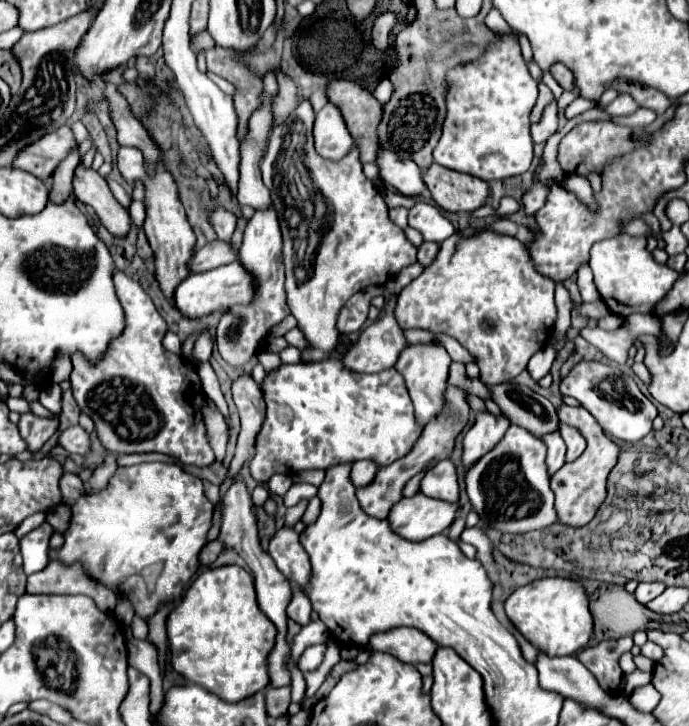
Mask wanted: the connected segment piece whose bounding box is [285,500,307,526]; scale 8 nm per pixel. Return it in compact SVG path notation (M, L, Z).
M301 500L297 506L289 508L287 514L285 514L285 524L287 524L287 526L293 526L297 520L301 520L305 508L307 508L307 500Z

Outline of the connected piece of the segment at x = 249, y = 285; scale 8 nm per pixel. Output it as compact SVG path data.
M237 262L233 264L225 264L219 266L215 270L209 272L201 272L201 274L189 274L185 280L181 280L179 288L175 288L173 292L173 306L189 320L193 318L201 318L201 316L209 316L213 310L227 310L233 304L249 304L249 300L253 298L253 278L249 272L245 272L245 268Z

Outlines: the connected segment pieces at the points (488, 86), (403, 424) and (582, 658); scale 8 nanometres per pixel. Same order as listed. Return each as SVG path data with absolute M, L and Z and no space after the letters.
M515 30L511 34L497 34L497 40L487 44L481 58L455 66L445 74L447 114L441 140L433 150L437 164L487 182L519 176L529 170L533 160L529 114L539 90L525 66L517 38Z
M339 360L281 364L281 368L265 378L265 402L267 416L257 436L255 458L249 462L253 480L261 484L267 484L275 474L291 476L303 470L327 470L357 460L371 460L377 466L389 466L393 460L407 456L423 432L423 426L417 424L405 380L395 368L377 374L355 374L345 370Z
M623 636L619 640L607 640L599 642L597 646L585 648L577 654L579 662L591 670L591 674L597 678L599 686L605 688L609 694L619 692L619 682L621 682L621 668L619 668L619 656L627 650L631 650L633 638Z

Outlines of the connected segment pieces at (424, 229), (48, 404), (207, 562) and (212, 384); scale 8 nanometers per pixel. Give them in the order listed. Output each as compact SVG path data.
M417 202L409 210L409 226L419 230L421 236L429 242L443 242L455 234L453 224L441 214L441 210L425 202Z
M51 382L49 388L41 390L41 394L39 394L39 402L41 402L47 410L59 414L59 412L61 412L61 388L59 388L59 384Z
M207 542L207 544L203 546L201 554L199 554L201 564L203 564L203 566L211 566L211 564L217 560L217 556L219 556L221 550L223 550L223 546L221 546L219 542Z
M209 362L202 363L197 367L197 373L201 380L204 394L209 397L223 414L228 429L230 428L230 416L227 402L221 391L218 378Z

